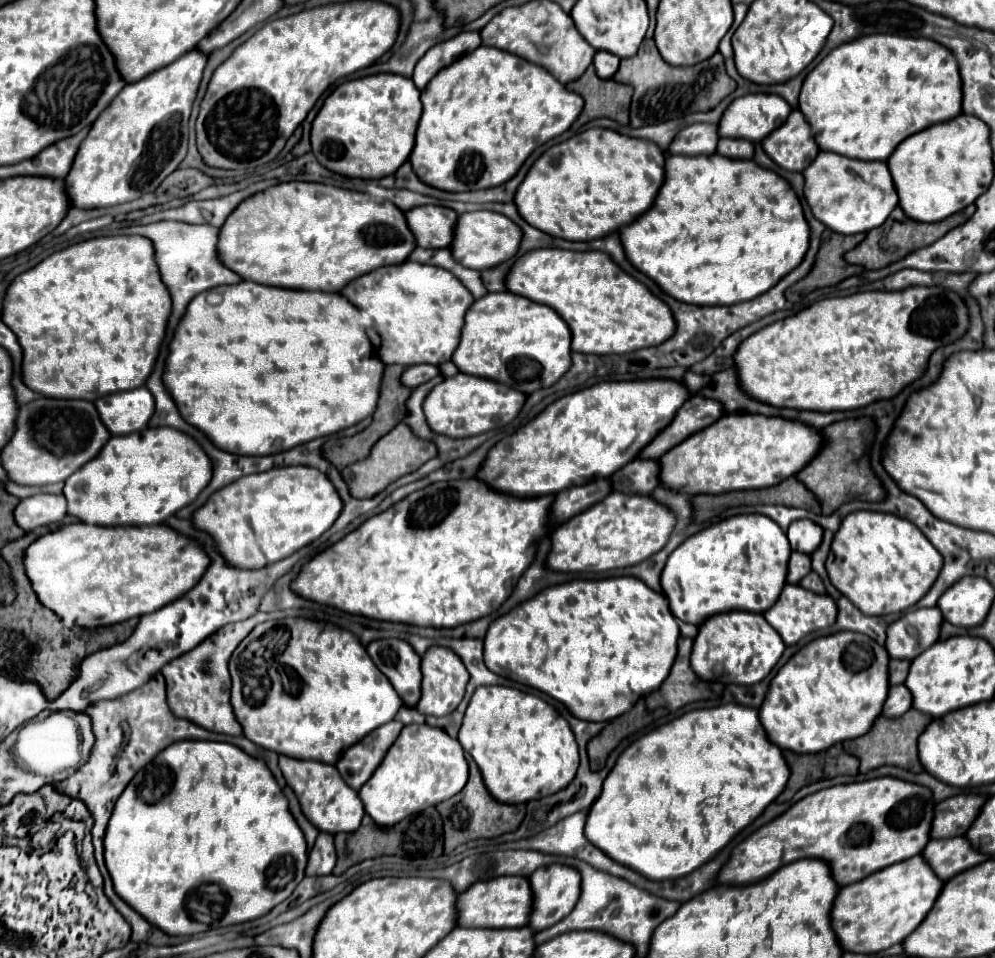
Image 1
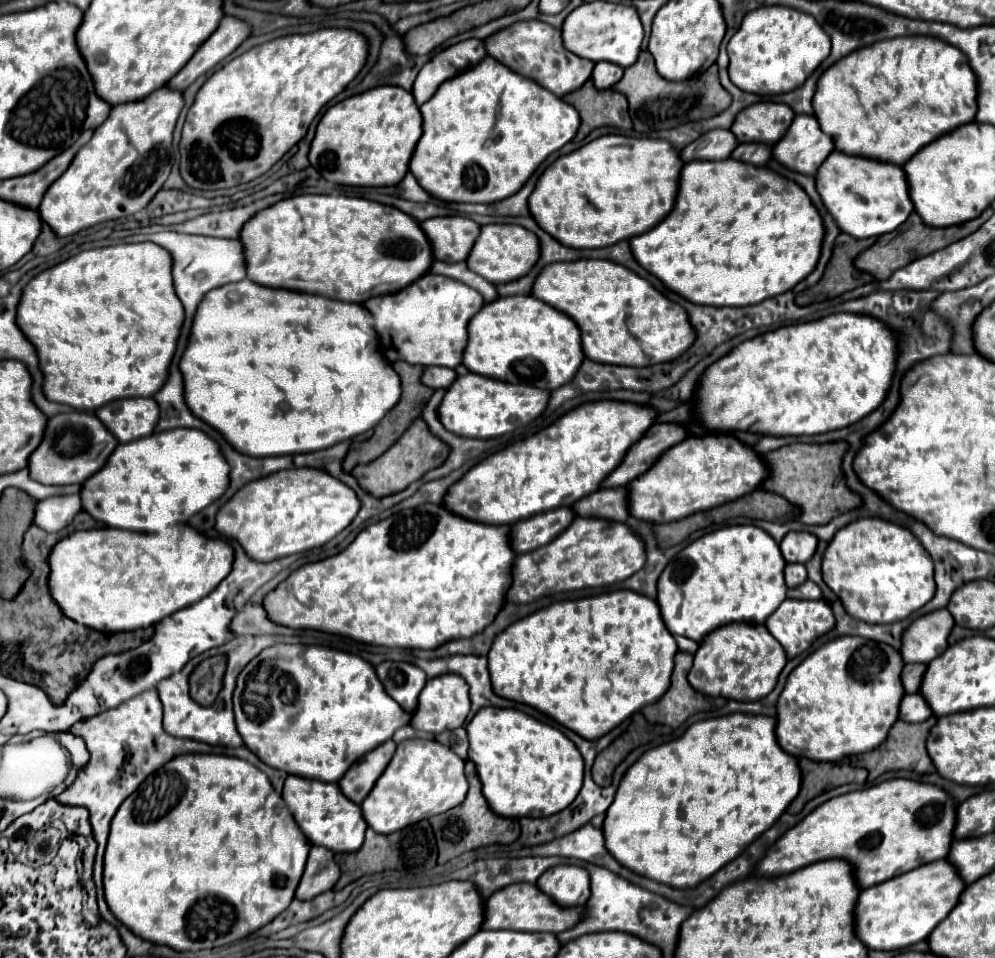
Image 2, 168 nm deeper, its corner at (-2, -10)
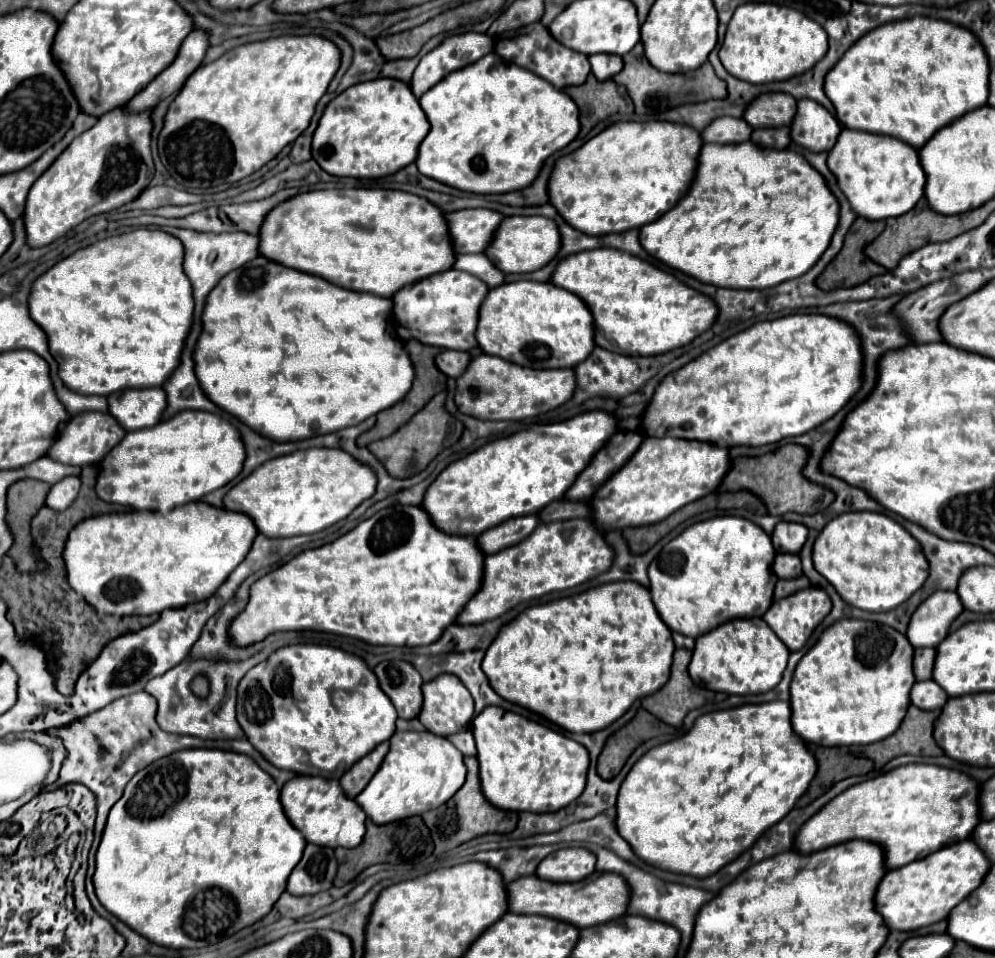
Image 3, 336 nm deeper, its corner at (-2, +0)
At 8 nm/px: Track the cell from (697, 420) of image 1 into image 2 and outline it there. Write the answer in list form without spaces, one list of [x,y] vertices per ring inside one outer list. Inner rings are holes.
[[[655,424],[651,426],[625,454],[623,462],[603,480],[603,486],[625,486],[641,476],[651,464],[671,446],[687,438],[687,430],[679,424]]]

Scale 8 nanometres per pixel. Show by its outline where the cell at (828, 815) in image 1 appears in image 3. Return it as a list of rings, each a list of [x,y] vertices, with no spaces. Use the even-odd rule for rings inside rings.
[[[931,764],[899,766],[835,796],[799,828],[793,844],[799,854],[811,854],[841,842],[867,840],[883,848],[887,870],[901,868],[939,848],[967,840],[979,824],[977,794],[979,784],[957,770]]]

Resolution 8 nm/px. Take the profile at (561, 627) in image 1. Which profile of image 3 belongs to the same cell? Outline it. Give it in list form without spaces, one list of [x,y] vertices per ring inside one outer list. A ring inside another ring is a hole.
[[[627,580],[527,608],[499,630],[481,668],[493,690],[505,700],[525,706],[569,732],[597,732],[621,718],[637,698],[657,692],[669,680],[673,652],[673,634],[659,618],[649,590]]]

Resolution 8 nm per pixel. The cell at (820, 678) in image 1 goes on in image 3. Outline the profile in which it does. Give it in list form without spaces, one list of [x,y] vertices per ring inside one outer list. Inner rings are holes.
[[[843,618],[829,626],[815,646],[799,660],[793,680],[791,680],[791,726],[795,734],[811,744],[819,746],[851,746],[851,744],[873,744],[891,736],[907,708],[909,708],[909,690],[915,684],[911,672],[913,648],[905,634],[875,622]]]

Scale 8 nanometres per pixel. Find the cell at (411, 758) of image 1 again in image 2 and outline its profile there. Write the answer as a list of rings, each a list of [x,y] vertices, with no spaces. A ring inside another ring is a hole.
[[[403,740],[389,766],[361,804],[365,822],[379,834],[393,834],[405,826],[455,808],[465,800],[469,788],[463,766],[465,762],[455,756],[455,752],[435,740]]]

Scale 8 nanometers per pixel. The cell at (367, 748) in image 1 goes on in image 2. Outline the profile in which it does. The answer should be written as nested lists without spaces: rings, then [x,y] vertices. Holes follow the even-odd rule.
[[[387,740],[385,744],[377,746],[375,750],[365,754],[361,760],[357,760],[347,770],[347,774],[339,780],[339,788],[343,790],[343,794],[347,798],[351,798],[351,802],[361,804],[365,800],[365,796],[371,792],[377,778],[387,768],[387,764],[395,752],[395,746],[397,744],[393,740]]]

